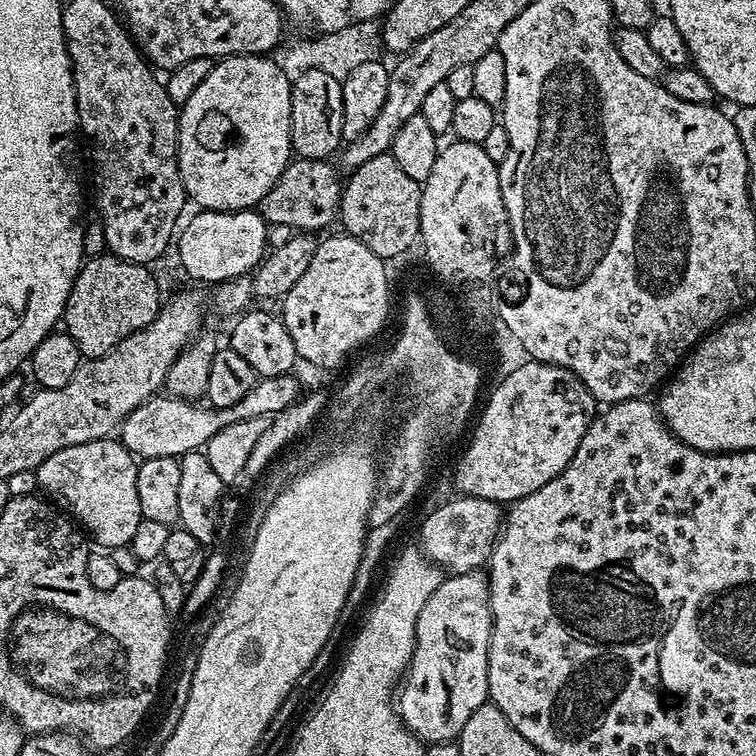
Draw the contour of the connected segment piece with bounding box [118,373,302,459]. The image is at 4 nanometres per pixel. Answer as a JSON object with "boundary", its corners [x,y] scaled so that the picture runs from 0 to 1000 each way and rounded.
{"boundary":[[[385,493],[345,499],[336,515],[319,530],[291,540],[238,529],[221,521],[208,521],[168,550],[157,567],[157,581],[160,587],[184,607],[222,603],[237,606],[249,598],[263,597],[274,589],[278,578],[310,558],[349,550],[357,553],[394,532],[399,515],[397,516],[397,508],[389,499]]]}

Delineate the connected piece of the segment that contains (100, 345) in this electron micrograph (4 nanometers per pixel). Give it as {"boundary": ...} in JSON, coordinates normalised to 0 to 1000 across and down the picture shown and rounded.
{"boundary":[[[138,336],[112,343],[104,351],[101,372],[90,384],[90,398],[82,414],[82,429],[90,444],[98,447],[107,472],[138,471],[161,447],[198,431],[214,406],[214,385],[206,376],[200,353],[159,344]]]}

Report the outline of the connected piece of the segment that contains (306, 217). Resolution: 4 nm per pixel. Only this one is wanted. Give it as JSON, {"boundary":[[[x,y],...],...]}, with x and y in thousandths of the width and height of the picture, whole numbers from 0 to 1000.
{"boundary":[[[396,209],[388,210],[380,220],[378,225],[373,231],[368,235],[368,241],[362,241],[362,246],[357,246],[357,251],[352,251],[352,257],[348,262],[345,262],[343,271],[341,271],[341,279],[344,283],[344,287],[349,290],[351,296],[356,299],[364,299],[366,296],[370,302],[386,302],[381,304],[390,304],[393,308],[397,310],[418,310],[418,306],[422,304],[422,302],[429,302],[433,299],[434,295],[438,294],[438,291],[443,292],[446,290],[448,278],[450,278],[450,255],[452,253],[452,233],[450,238],[450,233],[447,229],[444,229],[444,222],[442,218],[439,218],[439,214],[435,214],[434,212],[398,212]]]}

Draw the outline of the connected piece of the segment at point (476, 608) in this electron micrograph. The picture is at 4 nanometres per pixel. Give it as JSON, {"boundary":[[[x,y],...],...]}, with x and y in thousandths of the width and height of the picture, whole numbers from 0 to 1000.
{"boundary":[[[639,755],[606,758],[583,766],[579,780],[569,786],[558,812],[553,812],[550,853],[540,888],[532,896],[522,927],[529,954],[562,985],[591,984],[607,975],[611,960],[632,934],[647,930],[646,856],[651,837],[651,803],[646,784],[646,763]]]}

